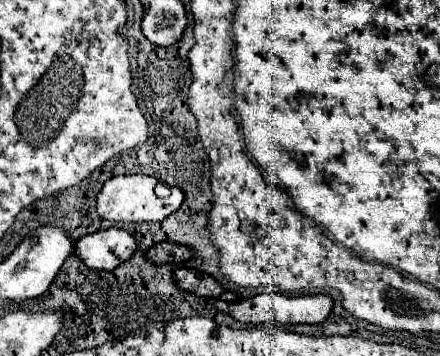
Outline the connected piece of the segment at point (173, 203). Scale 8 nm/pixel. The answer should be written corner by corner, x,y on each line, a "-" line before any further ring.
120,175
120,177
112,177
104,183
102,191
96,197
96,211
102,219
108,221
164,221
168,215
176,213
184,201
184,193
178,187
172,187
170,197
156,197
154,195
154,187
158,185
158,179
148,177
148,175

